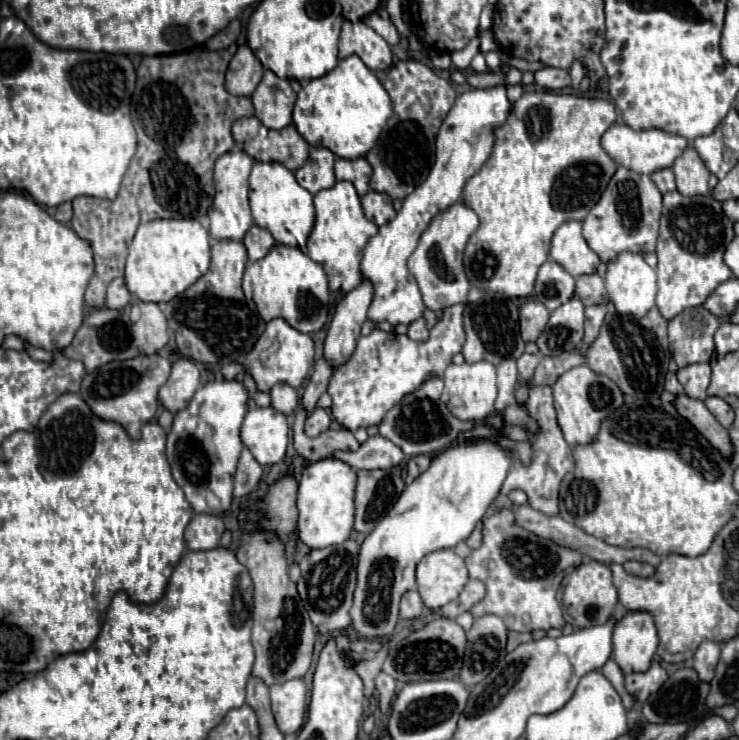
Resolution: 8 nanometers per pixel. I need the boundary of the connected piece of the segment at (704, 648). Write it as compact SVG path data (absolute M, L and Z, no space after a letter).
M703 642L693 658L693 670L699 674L701 682L709 682L715 674L715 666L719 662L721 654L721 644L715 642Z

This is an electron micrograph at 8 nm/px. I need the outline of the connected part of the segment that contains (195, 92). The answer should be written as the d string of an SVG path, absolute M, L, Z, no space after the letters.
M205 46L183 54L143 56L137 68L137 88L133 94L133 108L137 114L133 116L133 122L135 122L139 144L137 144L137 154L133 156L129 170L123 178L119 196L115 200L99 200L89 196L79 196L73 200L71 226L81 238L93 242L93 252L95 252L95 274L85 292L85 302L91 308L103 308L107 284L113 278L123 276L127 248L141 222L149 222L157 218L201 220L207 216L207 210L215 196L213 164L221 154L229 152L235 146L231 136L233 122L237 122L243 116L253 116L251 98L233 96L223 86L229 60L231 60L229 50L211 52Z

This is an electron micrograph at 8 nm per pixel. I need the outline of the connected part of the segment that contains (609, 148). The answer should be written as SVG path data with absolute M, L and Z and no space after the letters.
M615 124L611 126L603 138L601 138L601 146L605 148L605 152L619 164L625 166L629 170L635 170L637 174L653 174L655 170L663 170L663 168L671 168L675 158L679 158L679 154L683 154L683 150L687 150L689 140L683 136L675 136L657 128L651 130L633 130L627 124Z

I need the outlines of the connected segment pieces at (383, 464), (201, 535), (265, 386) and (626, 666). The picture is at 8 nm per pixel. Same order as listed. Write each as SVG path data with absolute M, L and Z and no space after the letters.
M379 434L367 438L357 452L335 452L333 456L347 462L355 470L387 470L401 464L403 460L403 452L399 450L399 446Z
M195 514L185 528L185 542L189 550L211 550L219 546L225 526L221 516Z
M275 318L271 322L267 322L265 332L261 334L255 348L245 356L243 364L245 364L247 374L251 374L255 378L257 388L261 392L269 392L279 382L299 388L313 366L313 358L315 358L313 338L309 334L303 334L303 332L291 328L283 318Z
M627 612L621 620L615 622L613 630L613 660L619 664L619 668L629 672L645 672L653 660L653 654L657 650L659 638L655 630L653 616L649 612Z

